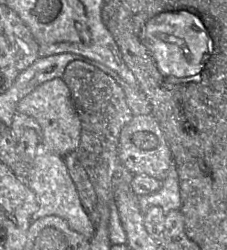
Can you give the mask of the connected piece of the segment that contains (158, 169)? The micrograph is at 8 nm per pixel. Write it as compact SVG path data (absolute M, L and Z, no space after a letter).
M152 114L134 116L123 128L119 157L133 175L147 175L160 181L174 164L164 134Z

